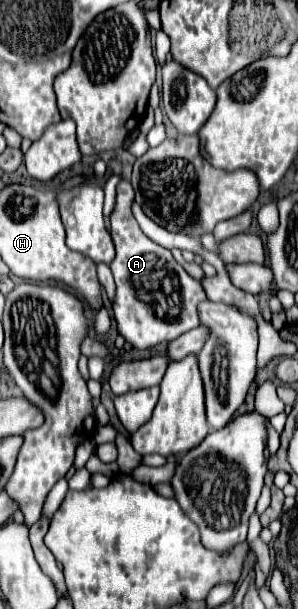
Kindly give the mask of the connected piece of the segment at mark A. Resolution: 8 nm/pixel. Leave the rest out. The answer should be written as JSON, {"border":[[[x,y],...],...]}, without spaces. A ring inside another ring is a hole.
{"border":[[[124,179],[118,185],[116,209],[110,215],[110,233],[116,247],[116,259],[110,265],[116,281],[116,299],[112,311],[118,325],[118,333],[134,349],[152,349],[158,343],[178,339],[186,331],[198,327],[200,325],[198,305],[208,297],[204,293],[202,283],[190,277],[168,249],[160,247],[142,233],[140,225],[136,223],[130,211],[132,199],[134,199],[132,185],[130,181]],[[138,297],[152,297],[152,303],[144,303]],[[154,303],[166,303],[166,317],[158,313]]]}

